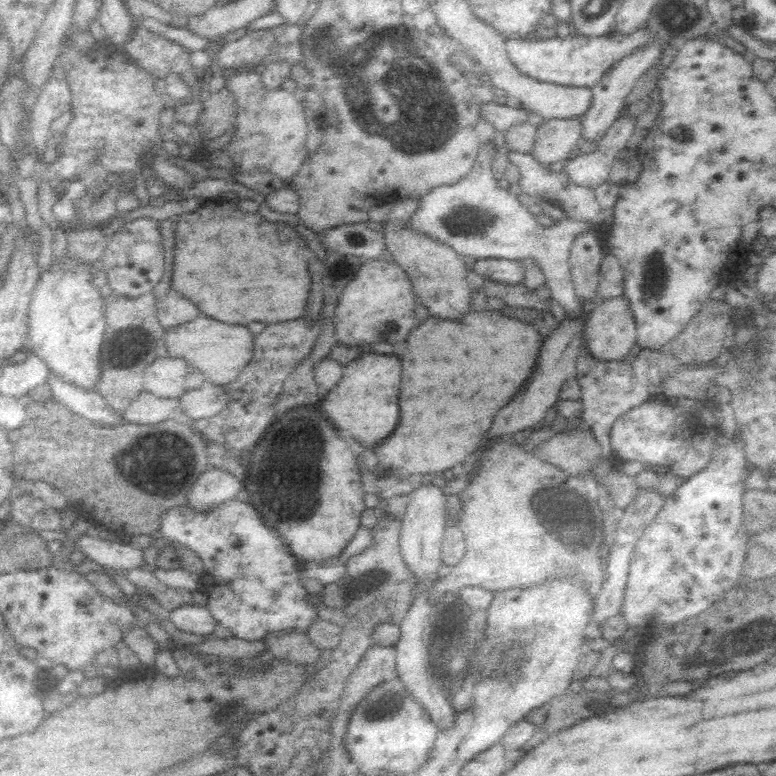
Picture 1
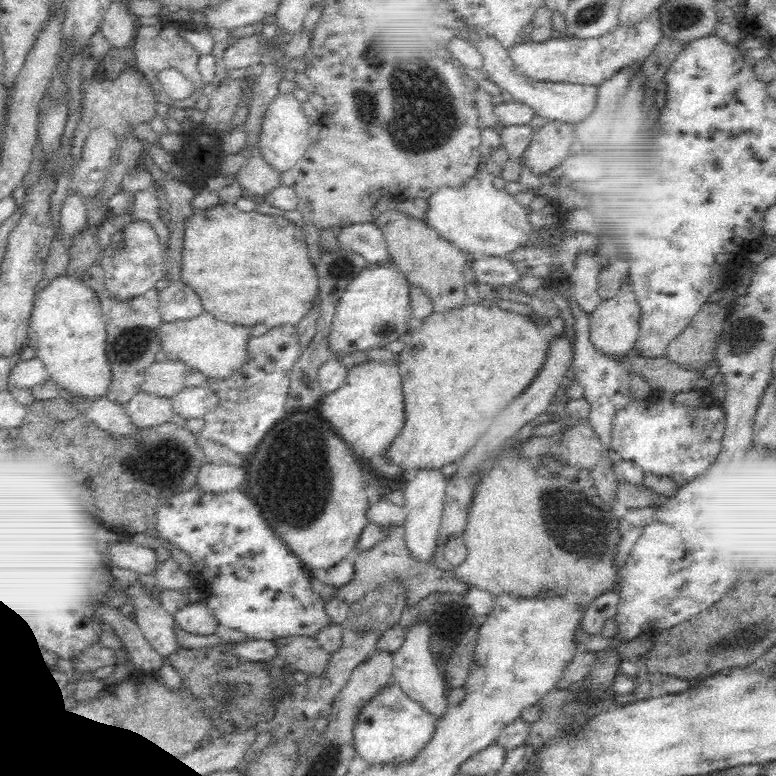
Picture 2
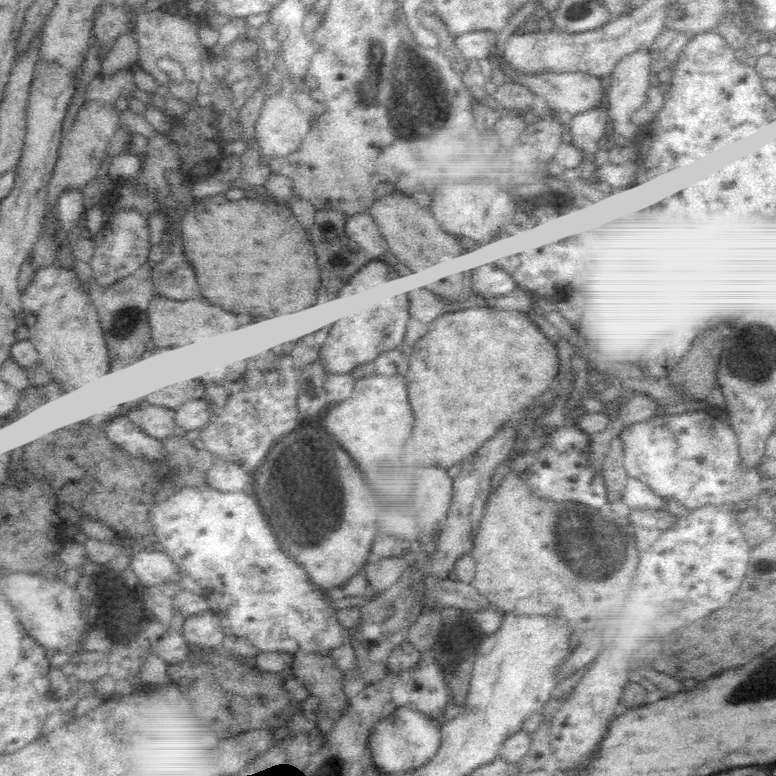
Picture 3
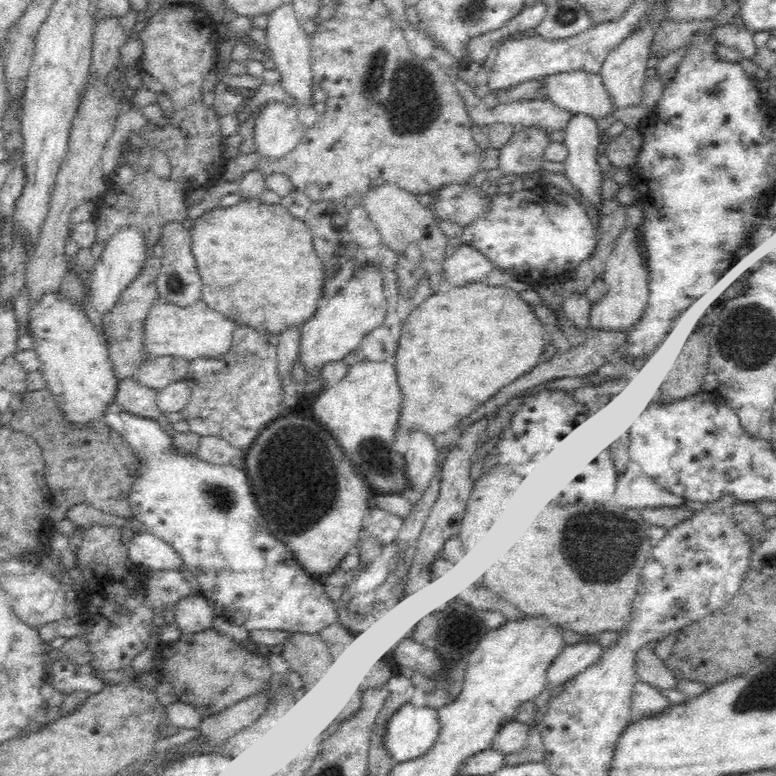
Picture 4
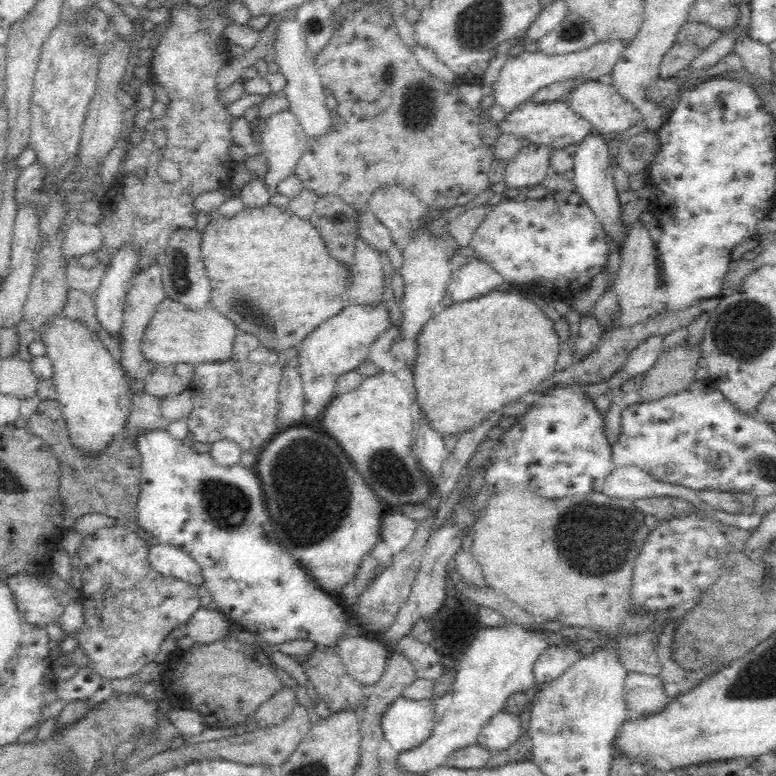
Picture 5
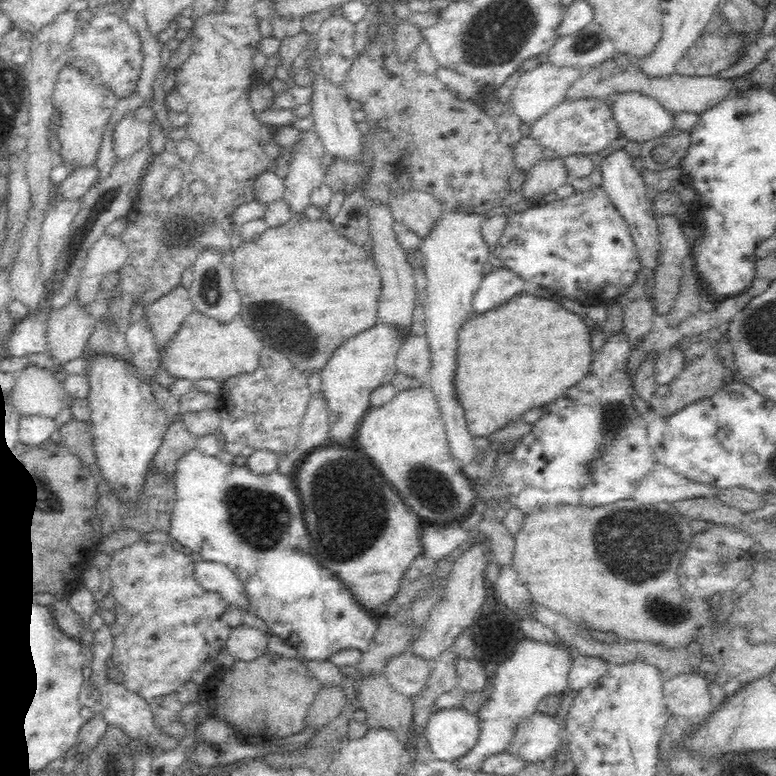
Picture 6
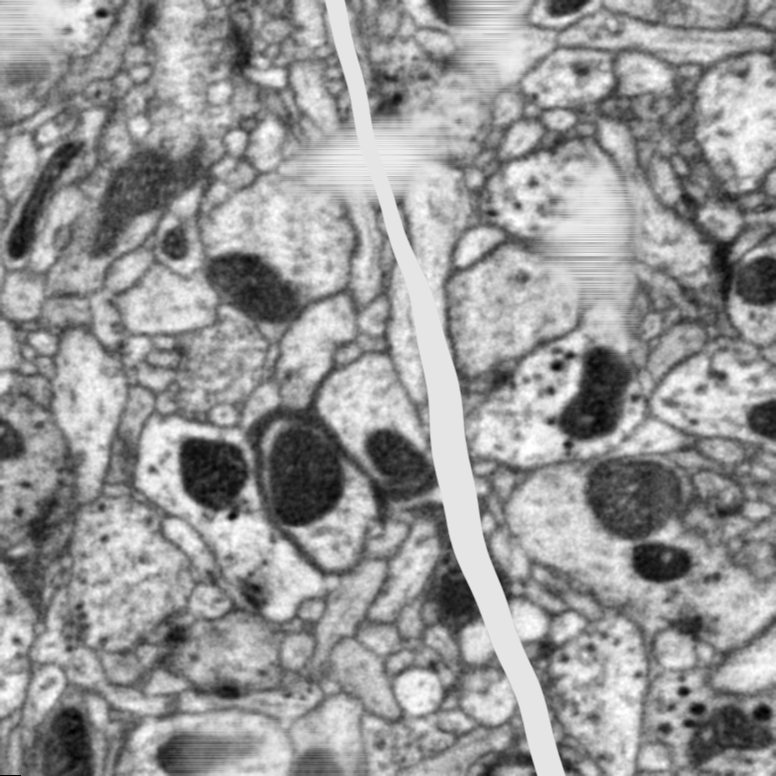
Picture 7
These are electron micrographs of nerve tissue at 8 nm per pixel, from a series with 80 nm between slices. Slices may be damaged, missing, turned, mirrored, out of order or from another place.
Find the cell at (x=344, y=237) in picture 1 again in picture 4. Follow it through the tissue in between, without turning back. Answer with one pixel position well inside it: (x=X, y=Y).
(x=363, y=229)

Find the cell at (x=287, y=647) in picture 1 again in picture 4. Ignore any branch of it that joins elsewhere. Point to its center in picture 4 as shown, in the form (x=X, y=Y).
(x=307, y=654)

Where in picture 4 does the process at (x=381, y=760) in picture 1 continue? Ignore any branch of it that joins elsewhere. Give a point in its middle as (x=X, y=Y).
(x=411, y=732)

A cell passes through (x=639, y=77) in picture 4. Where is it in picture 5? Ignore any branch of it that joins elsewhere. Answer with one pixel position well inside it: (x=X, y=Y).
(x=667, y=0)

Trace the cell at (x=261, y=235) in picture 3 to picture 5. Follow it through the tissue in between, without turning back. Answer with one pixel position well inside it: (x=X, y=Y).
(x=267, y=256)

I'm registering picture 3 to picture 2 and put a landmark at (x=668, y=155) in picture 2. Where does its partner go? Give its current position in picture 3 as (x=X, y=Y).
(x=665, y=147)

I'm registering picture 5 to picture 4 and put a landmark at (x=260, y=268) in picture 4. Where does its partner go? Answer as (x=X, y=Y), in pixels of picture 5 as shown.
(x=266, y=274)

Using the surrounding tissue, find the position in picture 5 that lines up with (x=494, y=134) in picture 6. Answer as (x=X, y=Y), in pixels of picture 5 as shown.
(x=471, y=126)

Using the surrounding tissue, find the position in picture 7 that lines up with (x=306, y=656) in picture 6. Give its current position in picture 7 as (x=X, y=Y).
(x=266, y=613)

